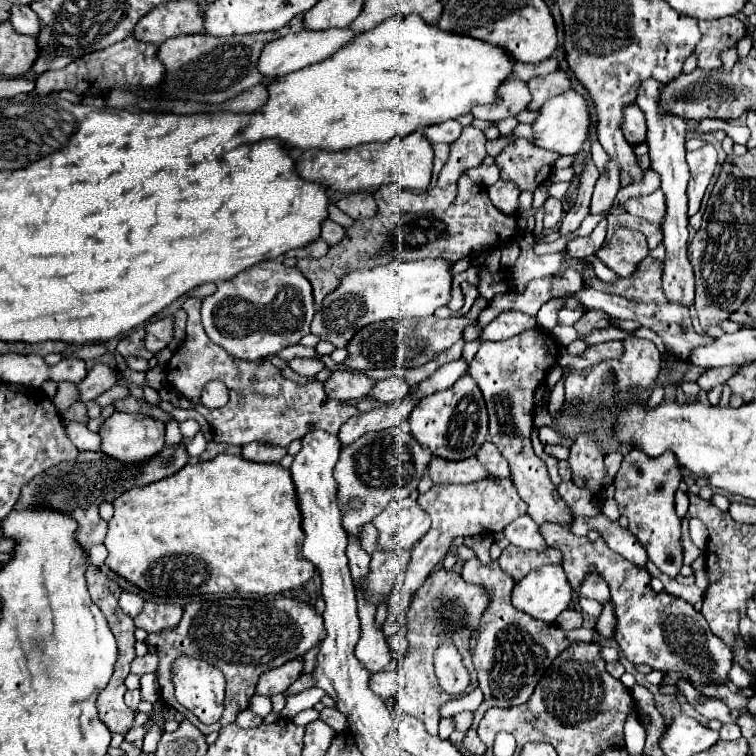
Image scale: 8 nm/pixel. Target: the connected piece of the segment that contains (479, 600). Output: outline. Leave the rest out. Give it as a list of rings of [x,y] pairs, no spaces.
[[[445,569],[433,571],[425,579],[425,583],[421,585],[421,589],[415,593],[415,597],[411,601],[411,607],[409,607],[409,613],[407,613],[409,647],[407,647],[407,653],[397,659],[399,675],[401,675],[401,679],[405,679],[405,685],[403,685],[401,691],[397,691],[393,701],[395,701],[397,709],[407,711],[409,715],[415,715],[417,719],[421,719],[431,735],[437,735],[437,723],[441,719],[439,707],[445,701],[455,699],[453,695],[445,693],[439,687],[439,681],[437,681],[435,671],[433,671],[433,653],[443,641],[451,639],[455,643],[455,647],[459,649],[463,665],[465,665],[465,669],[469,671],[469,677],[471,677],[471,683],[465,689],[465,693],[473,691],[477,687],[477,673],[475,673],[473,663],[471,663],[469,639],[473,635],[473,627],[477,627],[487,605],[489,605],[489,595],[487,595],[485,587],[465,583],[465,579],[461,579],[461,573],[445,571]]]

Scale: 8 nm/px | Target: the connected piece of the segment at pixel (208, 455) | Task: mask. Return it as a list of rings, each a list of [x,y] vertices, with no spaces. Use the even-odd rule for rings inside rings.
[[[209,441],[207,443],[207,449],[199,455],[201,461],[209,461],[213,457],[217,457],[219,453],[231,453],[231,455],[239,455],[241,453],[241,447],[235,447],[235,445],[221,445],[221,443],[215,443],[215,441]]]

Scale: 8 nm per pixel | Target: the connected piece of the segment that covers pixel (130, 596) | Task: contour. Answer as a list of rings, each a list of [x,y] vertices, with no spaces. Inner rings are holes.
[[[123,591],[121,593],[121,599],[119,599],[119,605],[121,605],[121,609],[125,613],[129,613],[131,617],[135,617],[141,611],[141,607],[143,607],[143,599],[139,595],[135,595],[135,593]]]

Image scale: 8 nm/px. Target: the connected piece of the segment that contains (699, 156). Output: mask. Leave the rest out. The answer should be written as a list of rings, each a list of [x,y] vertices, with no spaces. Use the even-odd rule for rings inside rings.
[[[697,149],[687,151],[687,165],[691,171],[691,179],[687,185],[687,197],[689,197],[689,217],[699,211],[703,193],[717,169],[717,151],[715,149]]]

